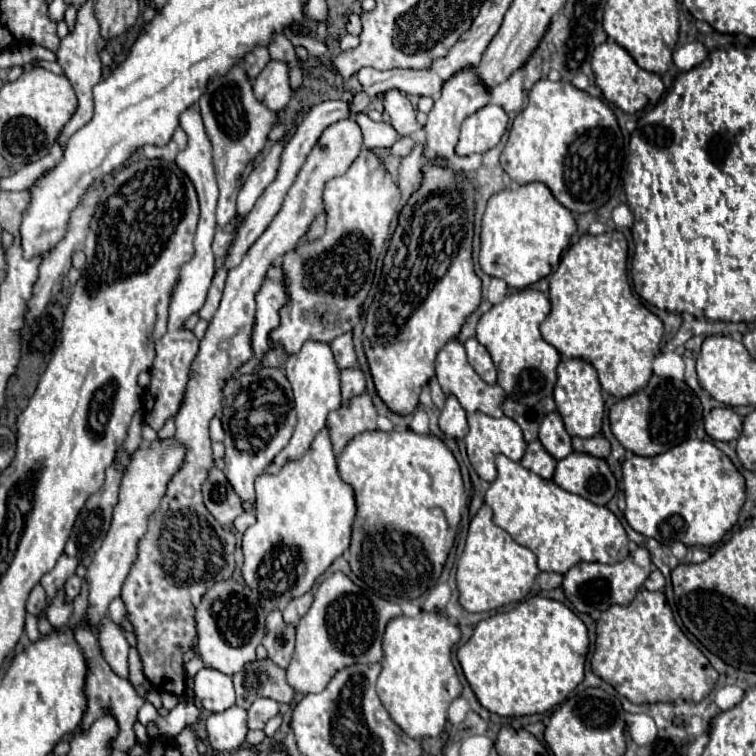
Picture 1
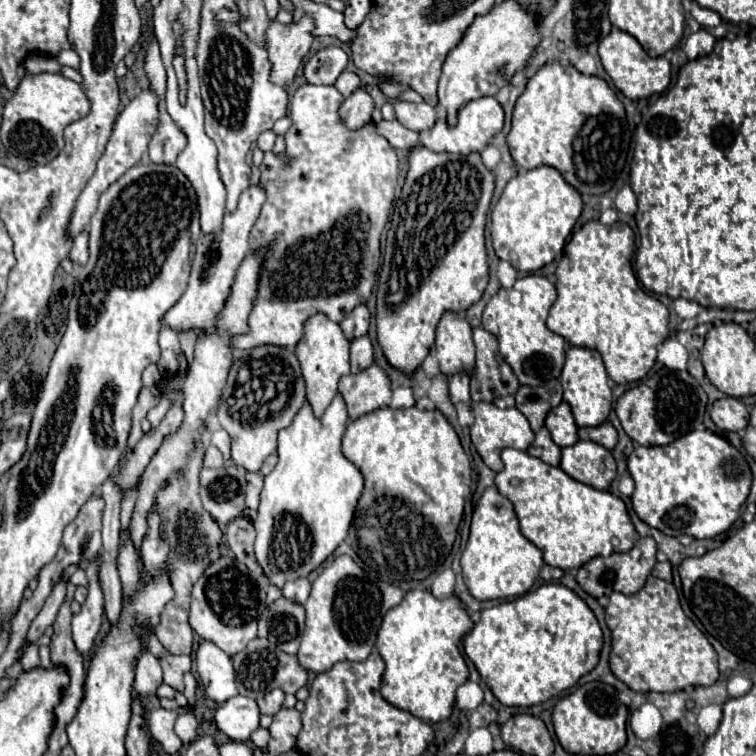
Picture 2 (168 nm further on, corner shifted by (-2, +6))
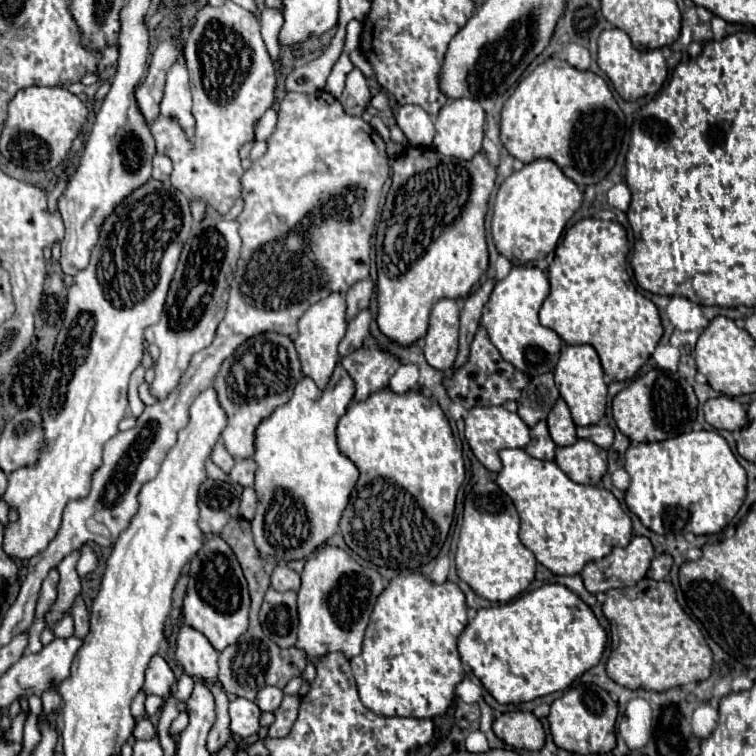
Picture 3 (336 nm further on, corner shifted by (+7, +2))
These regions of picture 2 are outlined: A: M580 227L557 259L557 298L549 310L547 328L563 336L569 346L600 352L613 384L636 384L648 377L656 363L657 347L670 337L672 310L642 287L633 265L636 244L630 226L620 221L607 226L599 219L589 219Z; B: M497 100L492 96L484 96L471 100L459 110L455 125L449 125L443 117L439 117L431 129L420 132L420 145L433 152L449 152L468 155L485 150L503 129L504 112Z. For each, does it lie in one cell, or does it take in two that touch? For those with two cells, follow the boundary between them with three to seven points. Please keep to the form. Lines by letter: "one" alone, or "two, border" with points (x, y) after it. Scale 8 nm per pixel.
A: one
B: one

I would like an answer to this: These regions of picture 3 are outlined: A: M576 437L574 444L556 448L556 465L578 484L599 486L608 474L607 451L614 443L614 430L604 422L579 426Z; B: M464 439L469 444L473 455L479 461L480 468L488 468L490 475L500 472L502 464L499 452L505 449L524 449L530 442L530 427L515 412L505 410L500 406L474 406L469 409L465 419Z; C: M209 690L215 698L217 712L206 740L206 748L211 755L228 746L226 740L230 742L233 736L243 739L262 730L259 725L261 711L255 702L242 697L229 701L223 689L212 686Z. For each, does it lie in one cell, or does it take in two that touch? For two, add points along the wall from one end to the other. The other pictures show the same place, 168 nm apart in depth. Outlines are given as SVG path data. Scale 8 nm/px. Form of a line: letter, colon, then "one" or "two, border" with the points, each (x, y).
A: two, border (577, 439), (589, 439), (606, 451)
B: one
C: two, border (229, 701), (227, 712), (228, 729), (231, 737)

